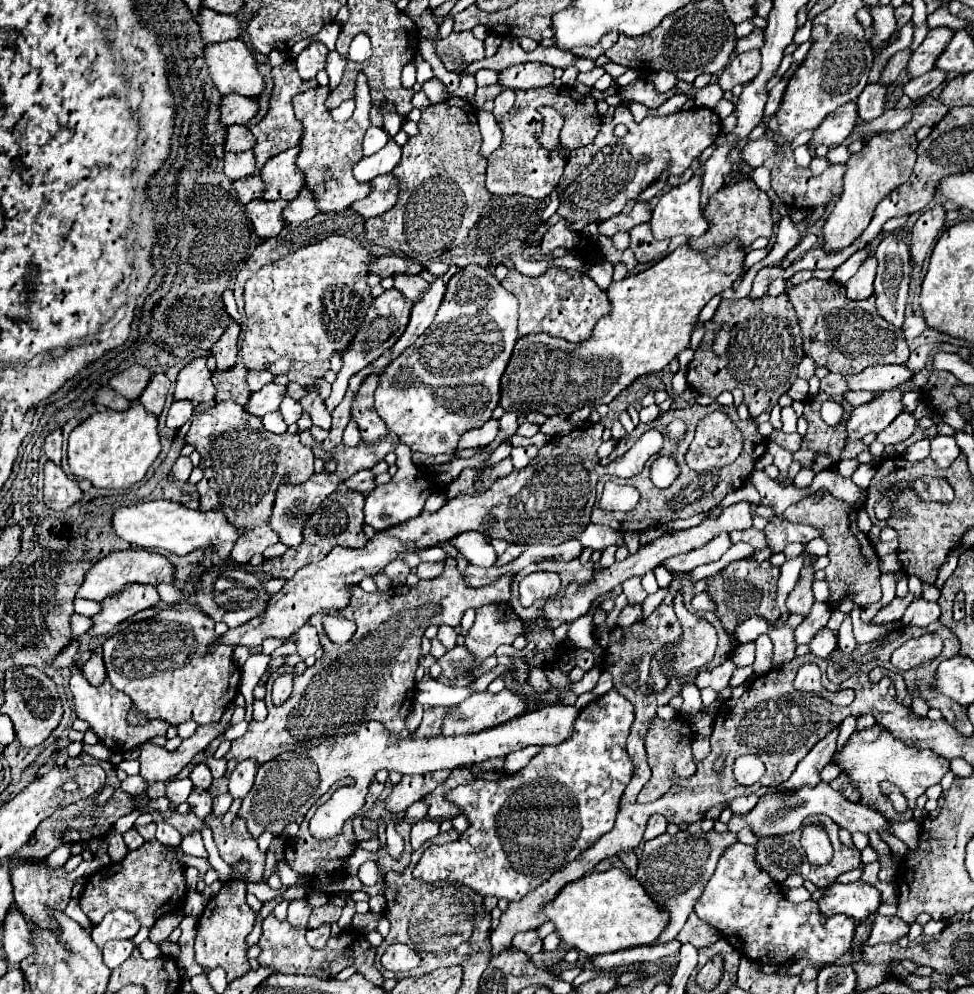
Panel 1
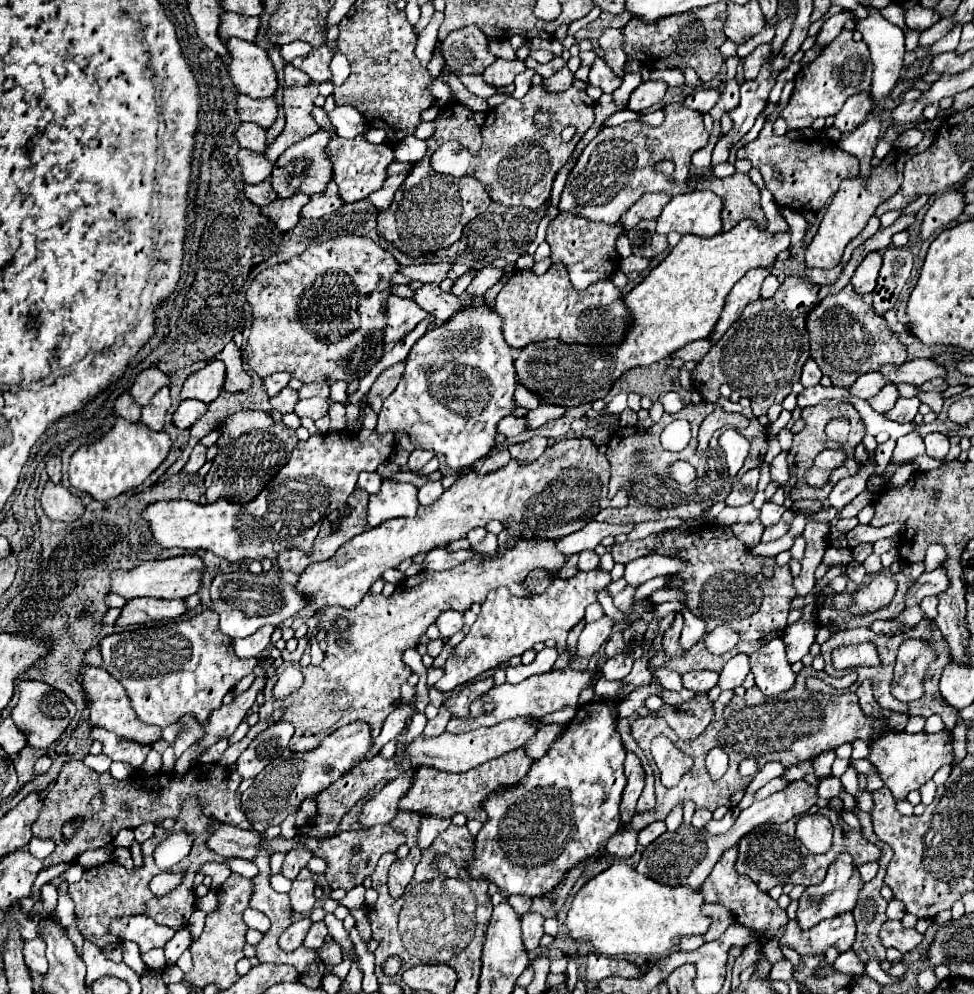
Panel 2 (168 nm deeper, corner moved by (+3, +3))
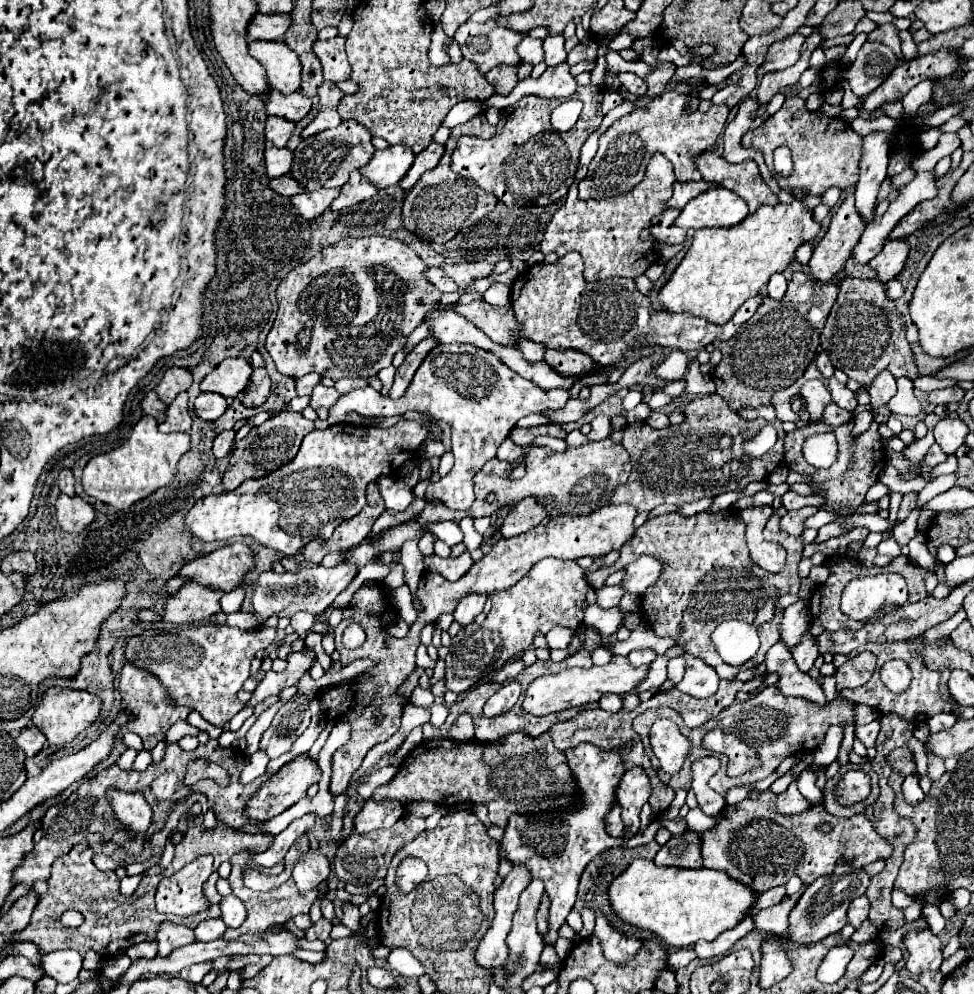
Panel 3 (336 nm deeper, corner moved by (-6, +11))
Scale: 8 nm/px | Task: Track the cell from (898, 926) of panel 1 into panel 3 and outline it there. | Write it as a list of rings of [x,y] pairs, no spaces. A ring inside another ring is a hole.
[[[909,930],[905,936],[903,936],[903,944],[909,952],[909,958],[907,958],[907,970],[911,974],[921,974],[925,970],[939,970],[941,962],[943,962],[943,956],[941,956],[941,942],[939,938],[929,930]]]

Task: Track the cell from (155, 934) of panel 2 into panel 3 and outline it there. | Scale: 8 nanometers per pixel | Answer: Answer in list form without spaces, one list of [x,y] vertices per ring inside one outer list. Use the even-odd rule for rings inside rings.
[[[161,922],[155,942],[159,946],[159,956],[167,956],[175,948],[195,942],[195,936],[193,936],[193,930],[187,926],[179,926],[173,922]]]

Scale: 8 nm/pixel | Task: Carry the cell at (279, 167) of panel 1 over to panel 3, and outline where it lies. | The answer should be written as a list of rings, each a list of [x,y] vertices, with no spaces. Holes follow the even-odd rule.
[[[343,120],[333,130],[325,130],[301,140],[301,144],[293,150],[291,176],[305,190],[341,188],[349,180],[349,174],[371,158],[371,152],[375,152],[375,148],[371,144],[371,134],[367,132],[367,128],[363,128],[355,120]]]

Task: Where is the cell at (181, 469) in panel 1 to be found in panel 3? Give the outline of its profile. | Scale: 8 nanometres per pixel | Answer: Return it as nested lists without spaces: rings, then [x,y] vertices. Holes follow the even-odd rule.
[[[225,430],[225,432],[215,436],[215,440],[213,440],[213,454],[215,454],[215,458],[225,458],[227,456],[227,452],[229,452],[229,448],[233,444],[233,438],[235,438],[233,430]]]

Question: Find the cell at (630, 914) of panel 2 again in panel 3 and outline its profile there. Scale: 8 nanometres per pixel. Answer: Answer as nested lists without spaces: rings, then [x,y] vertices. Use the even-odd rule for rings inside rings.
[[[633,860],[609,884],[609,902],[613,912],[629,926],[653,932],[661,942],[675,948],[687,948],[697,940],[715,940],[721,932],[735,928],[755,900],[755,892],[711,868],[681,870],[655,866],[653,860]]]

